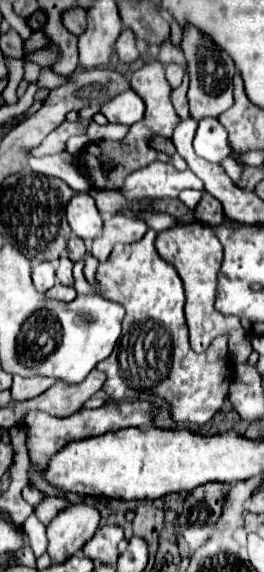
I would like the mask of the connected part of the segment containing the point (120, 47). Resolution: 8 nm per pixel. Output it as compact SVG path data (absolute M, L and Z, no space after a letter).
M123 28L123 32L119 34L119 38L115 42L115 52L117 52L119 60L125 64L131 64L139 58L139 50L135 56L135 34L129 28Z

